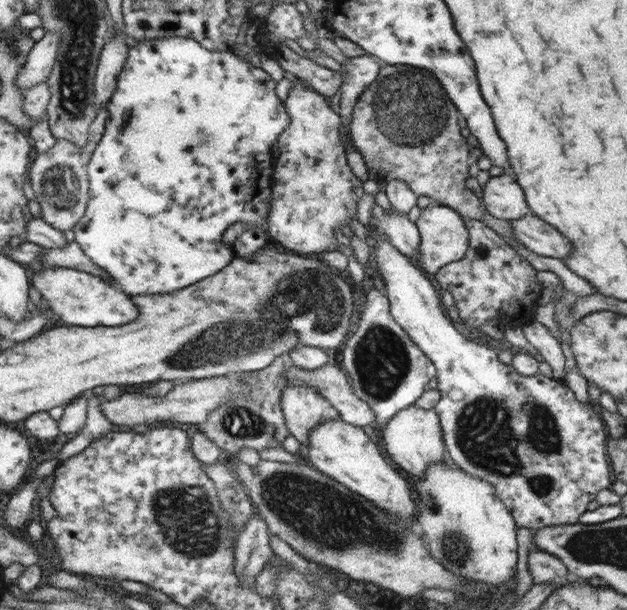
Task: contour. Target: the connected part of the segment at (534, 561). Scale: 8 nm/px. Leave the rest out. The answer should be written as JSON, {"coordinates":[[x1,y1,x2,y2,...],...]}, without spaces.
{"coordinates":[[536,547,530,550,527,563,534,585,554,583,561,587,572,580,572,575,567,570,567,566,559,558]]}

